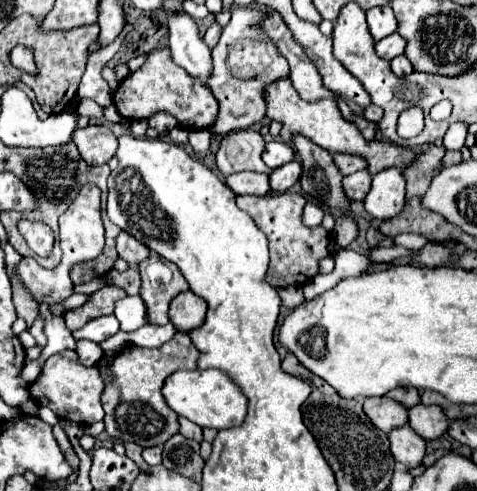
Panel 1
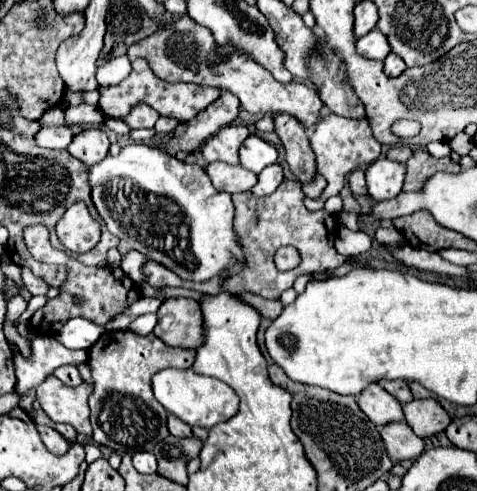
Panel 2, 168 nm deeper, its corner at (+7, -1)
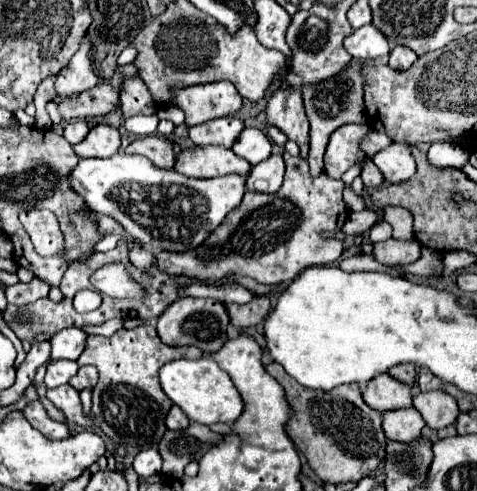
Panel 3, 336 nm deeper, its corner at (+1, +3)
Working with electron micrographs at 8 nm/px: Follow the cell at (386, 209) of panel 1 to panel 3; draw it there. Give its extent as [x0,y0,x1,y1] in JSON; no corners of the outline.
[372,143,416,183]

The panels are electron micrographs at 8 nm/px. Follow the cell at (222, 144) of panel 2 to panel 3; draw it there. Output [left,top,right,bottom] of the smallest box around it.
[190,117,244,149]

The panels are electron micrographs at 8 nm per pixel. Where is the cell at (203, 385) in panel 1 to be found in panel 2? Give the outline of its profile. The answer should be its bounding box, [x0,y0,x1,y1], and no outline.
[152,369,238,429]

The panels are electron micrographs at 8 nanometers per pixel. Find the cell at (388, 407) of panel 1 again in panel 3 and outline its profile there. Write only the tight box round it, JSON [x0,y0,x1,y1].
[362,373,412,411]

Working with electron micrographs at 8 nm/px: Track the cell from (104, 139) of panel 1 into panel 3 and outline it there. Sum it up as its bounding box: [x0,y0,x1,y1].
[74,125,120,157]

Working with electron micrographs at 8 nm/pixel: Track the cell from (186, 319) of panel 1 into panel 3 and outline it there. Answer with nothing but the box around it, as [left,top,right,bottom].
[158,297,228,355]

